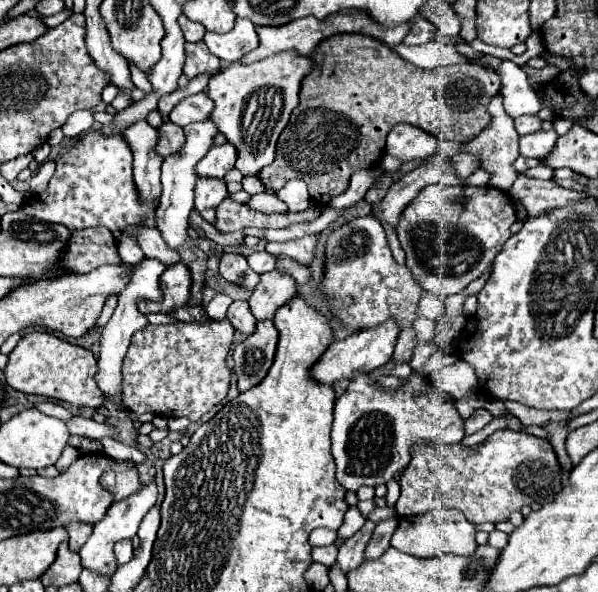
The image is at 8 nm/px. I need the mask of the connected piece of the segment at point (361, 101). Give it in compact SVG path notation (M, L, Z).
M355 33L323 39L313 51L311 61L315 63L315 69L303 77L299 105L291 113L291 119L277 141L275 161L261 171L259 179L269 191L279 191L291 179L303 179L315 205L327 205L333 197L347 191L355 171L371 169L379 163L385 151L385 139L393 125L411 124L435 135L439 141L471 141L483 127L487 127L487 103L501 87L499 75L491 67L459 63L443 69L419 69L377 39Z

